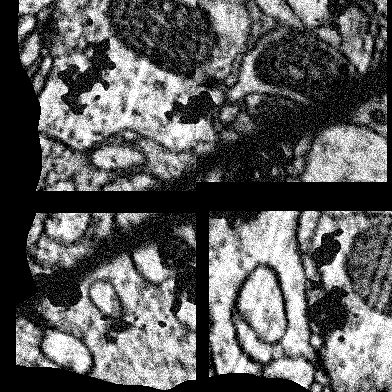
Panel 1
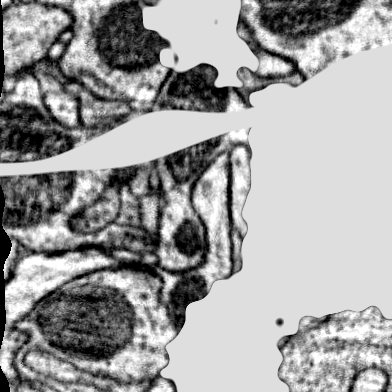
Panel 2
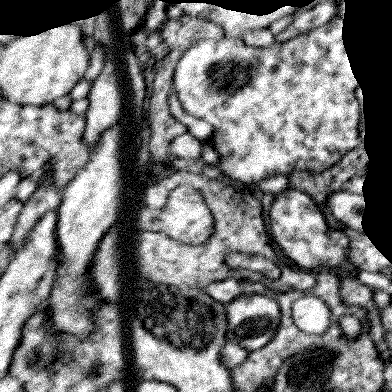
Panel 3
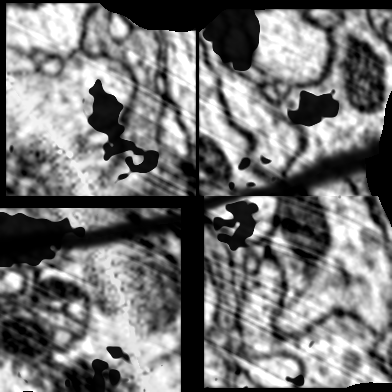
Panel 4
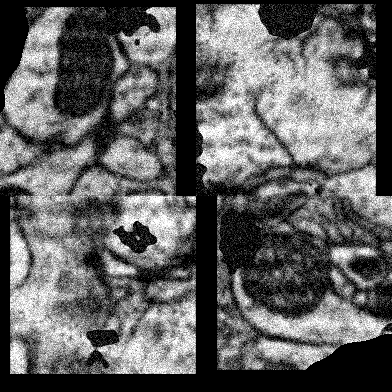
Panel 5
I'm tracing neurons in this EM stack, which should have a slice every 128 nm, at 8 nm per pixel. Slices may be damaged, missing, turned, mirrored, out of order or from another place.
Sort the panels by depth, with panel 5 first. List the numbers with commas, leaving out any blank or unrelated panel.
5, 4, 3, 1, 2

